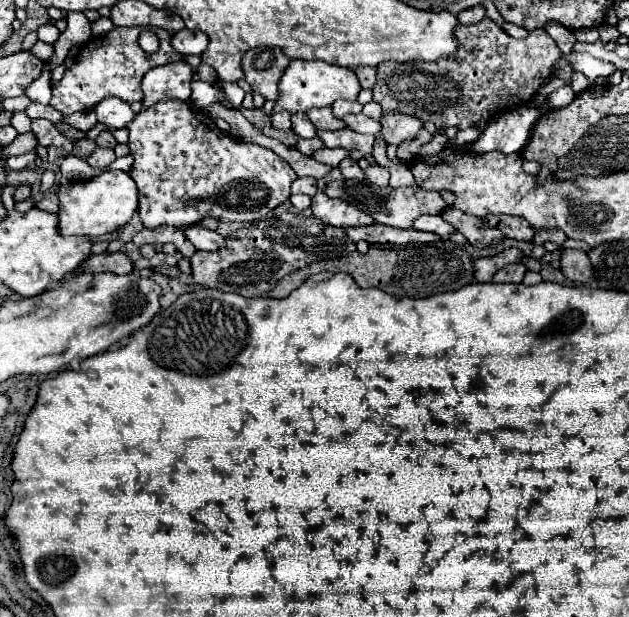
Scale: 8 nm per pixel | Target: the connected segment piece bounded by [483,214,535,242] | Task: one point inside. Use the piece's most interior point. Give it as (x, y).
(512, 226)

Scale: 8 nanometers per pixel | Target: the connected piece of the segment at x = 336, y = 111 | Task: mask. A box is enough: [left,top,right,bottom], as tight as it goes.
[333,100,361,118]

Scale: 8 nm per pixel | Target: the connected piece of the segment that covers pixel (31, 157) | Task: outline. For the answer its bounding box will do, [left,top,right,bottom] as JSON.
[7,152,37,171]

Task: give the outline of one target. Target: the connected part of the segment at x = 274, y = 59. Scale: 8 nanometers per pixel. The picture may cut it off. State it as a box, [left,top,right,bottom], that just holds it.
[241,46,289,102]

